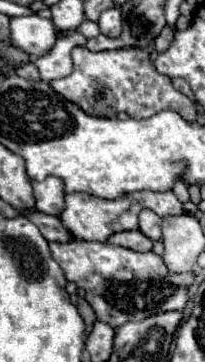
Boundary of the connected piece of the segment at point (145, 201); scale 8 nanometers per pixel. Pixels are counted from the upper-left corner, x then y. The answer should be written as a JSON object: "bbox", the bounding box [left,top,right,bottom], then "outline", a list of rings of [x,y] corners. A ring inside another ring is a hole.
{"bbox":[61,191,183,241],"outline":[[[149,191],[127,193],[127,197],[117,197],[111,201],[89,195],[89,193],[73,193],[73,195],[67,195],[65,201],[67,201],[67,205],[65,205],[65,211],[61,213],[61,221],[73,233],[75,239],[83,239],[83,241],[107,241],[113,233],[137,231],[139,229],[137,215],[145,207],[149,207],[151,211],[155,211],[161,217],[183,213],[183,205],[173,195],[173,191],[167,191],[167,193],[149,193]]]}

